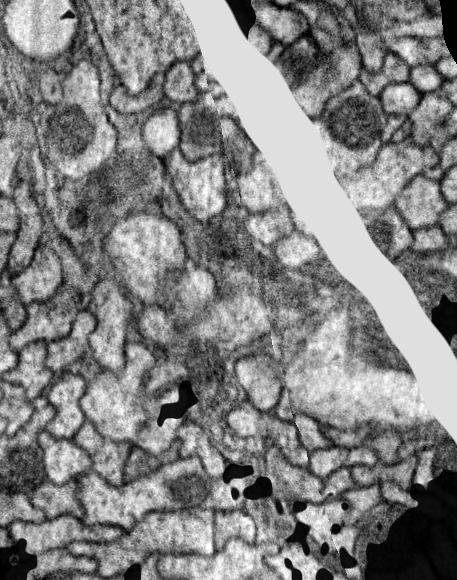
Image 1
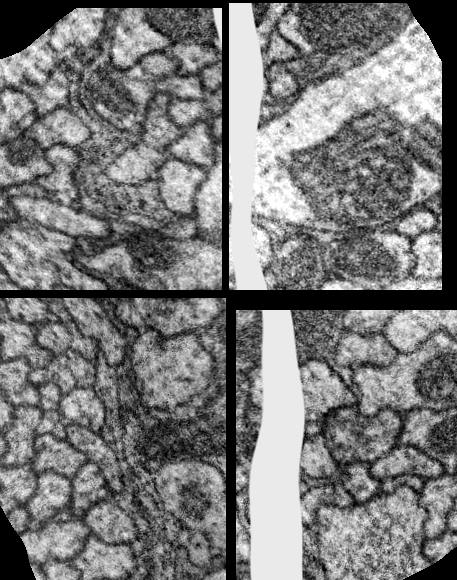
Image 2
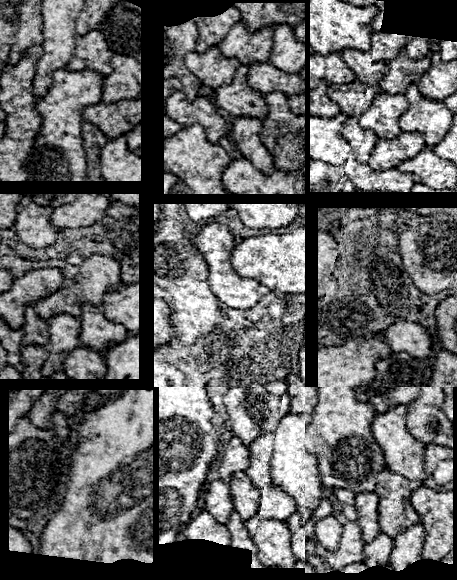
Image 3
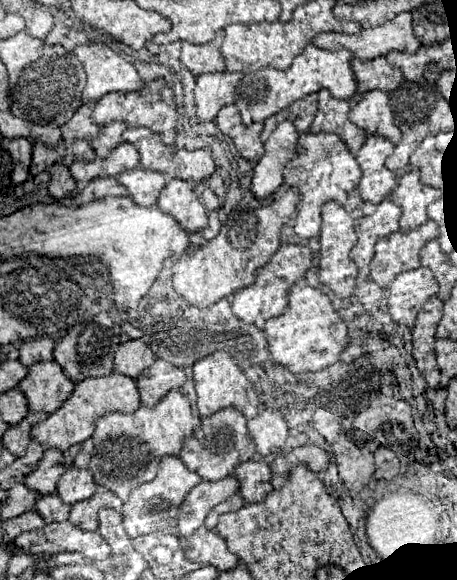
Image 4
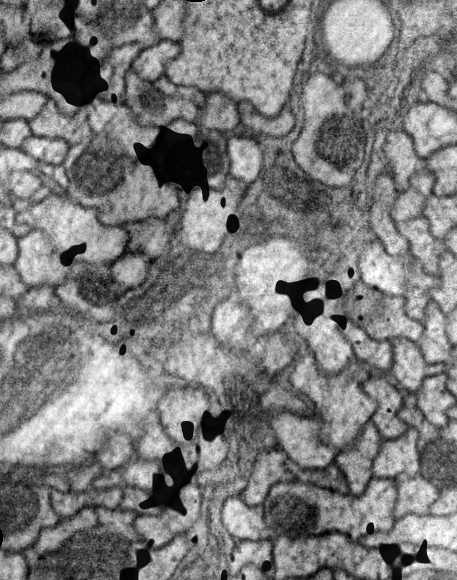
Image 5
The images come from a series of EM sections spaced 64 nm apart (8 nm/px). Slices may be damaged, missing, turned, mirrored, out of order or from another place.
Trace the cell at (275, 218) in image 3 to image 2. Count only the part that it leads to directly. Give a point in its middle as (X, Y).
(90, 318)

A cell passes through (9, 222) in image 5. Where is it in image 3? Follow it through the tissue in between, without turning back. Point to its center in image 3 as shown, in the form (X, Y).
(303, 544)

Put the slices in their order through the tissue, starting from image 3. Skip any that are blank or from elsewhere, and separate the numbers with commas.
3, 5, 1, 4, 2

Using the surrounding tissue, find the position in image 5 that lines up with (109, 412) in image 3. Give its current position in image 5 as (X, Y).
(77, 437)

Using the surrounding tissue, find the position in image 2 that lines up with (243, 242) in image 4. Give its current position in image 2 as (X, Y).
(158, 256)

